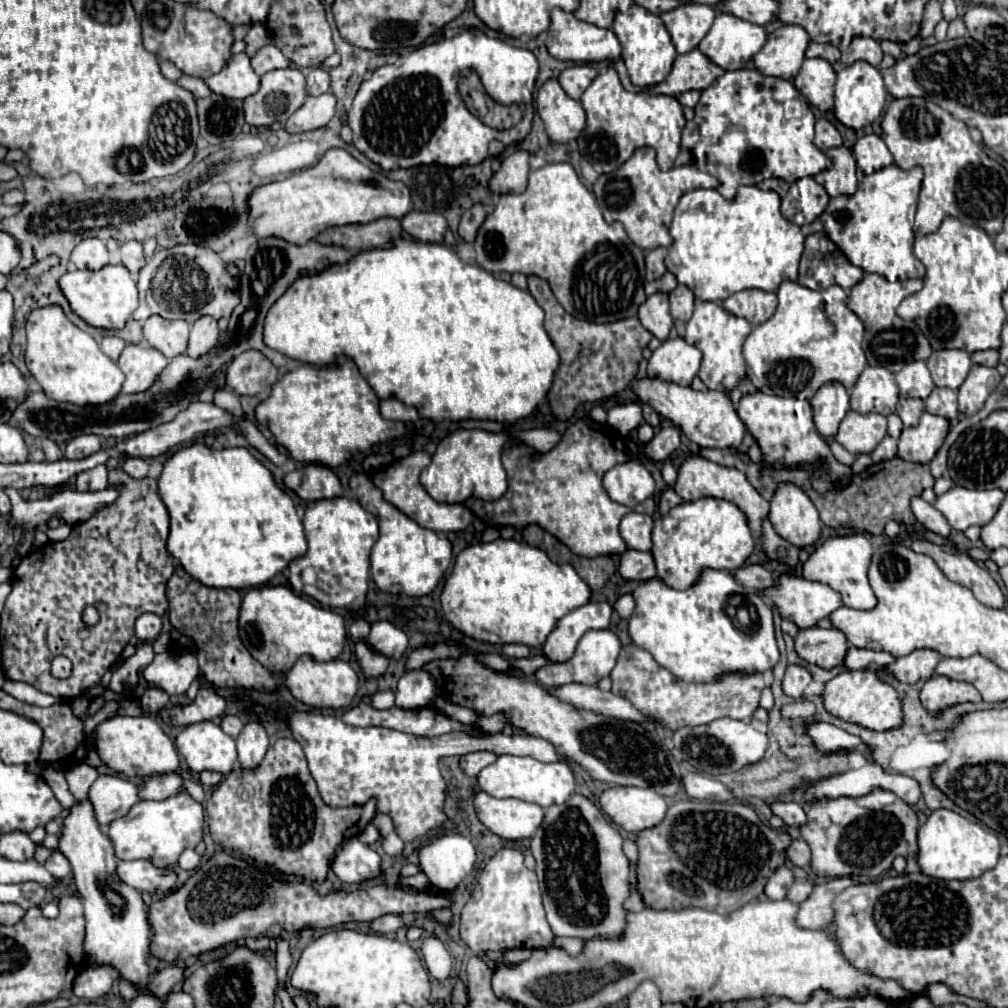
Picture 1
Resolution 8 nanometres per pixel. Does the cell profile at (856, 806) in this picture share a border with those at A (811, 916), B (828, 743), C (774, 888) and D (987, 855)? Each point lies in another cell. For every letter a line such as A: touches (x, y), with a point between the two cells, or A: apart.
A: touches (840, 876)
B: apart
C: apart
D: touches (916, 839)

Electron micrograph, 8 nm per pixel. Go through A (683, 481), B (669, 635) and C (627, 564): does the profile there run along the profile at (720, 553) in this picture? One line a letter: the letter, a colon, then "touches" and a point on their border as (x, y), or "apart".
A: touches (732, 503)
B: touches (692, 584)
C: touches (654, 562)

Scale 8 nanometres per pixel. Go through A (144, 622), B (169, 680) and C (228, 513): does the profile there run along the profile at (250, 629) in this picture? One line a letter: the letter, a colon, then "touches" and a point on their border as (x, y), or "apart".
A: apart
B: apart
C: touches (255, 586)

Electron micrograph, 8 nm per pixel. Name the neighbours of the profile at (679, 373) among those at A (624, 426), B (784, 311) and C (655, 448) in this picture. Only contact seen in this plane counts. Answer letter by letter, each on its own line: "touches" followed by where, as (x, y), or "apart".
A: apart
B: apart
C: apart

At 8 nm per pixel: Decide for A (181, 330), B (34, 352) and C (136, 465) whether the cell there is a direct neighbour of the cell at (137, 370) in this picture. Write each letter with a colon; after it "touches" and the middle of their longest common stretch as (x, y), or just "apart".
A: touches (156, 349)
B: touches (124, 375)
C: apart

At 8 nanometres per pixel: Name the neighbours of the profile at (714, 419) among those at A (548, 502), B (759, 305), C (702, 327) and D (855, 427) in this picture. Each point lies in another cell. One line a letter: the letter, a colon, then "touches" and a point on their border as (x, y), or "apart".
A: apart
B: apart
C: touches (717, 390)
D: apart

